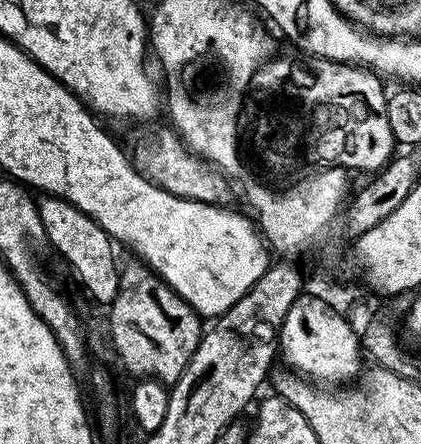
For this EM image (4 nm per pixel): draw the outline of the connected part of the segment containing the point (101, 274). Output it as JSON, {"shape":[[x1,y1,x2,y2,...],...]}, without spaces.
{"shape":[[50,195,44,196,42,200,38,202,38,206,46,244,51,244,67,260,68,267,75,272,75,277,83,284,84,291,97,304,109,307,119,290,121,272,120,262,115,262,116,246,110,235,93,218,67,201]]}

